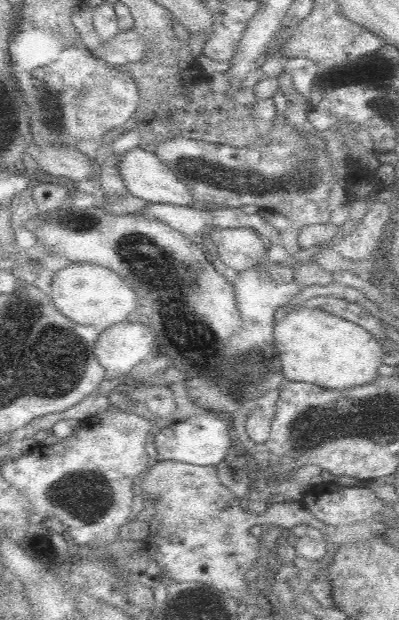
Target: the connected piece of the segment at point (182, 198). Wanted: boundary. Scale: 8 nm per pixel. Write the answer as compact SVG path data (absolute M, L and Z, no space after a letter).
M142 148L130 150L126 156L122 156L120 162L120 174L126 184L126 190L130 196L142 198L148 204L172 204L172 206L194 206L194 194L190 186L176 176L176 172L168 170L152 152L146 152Z

